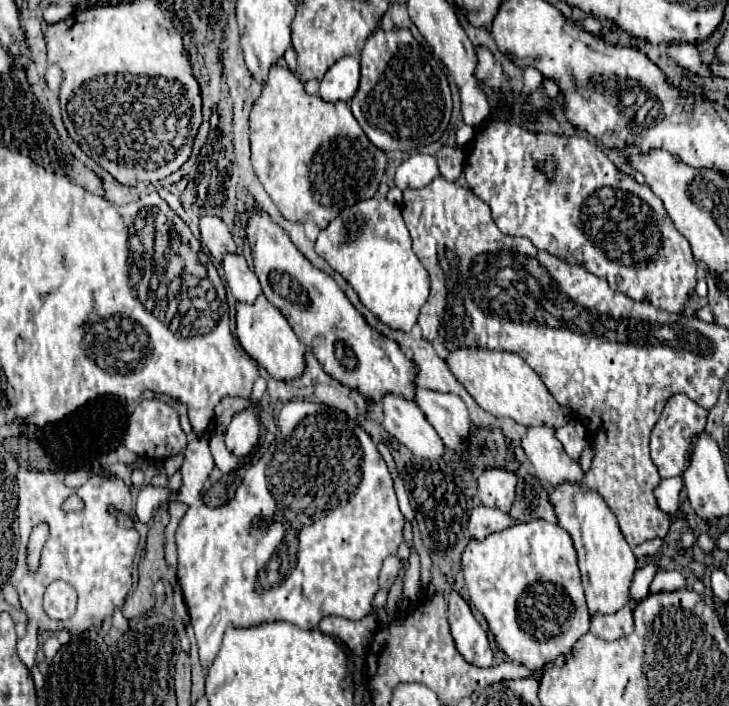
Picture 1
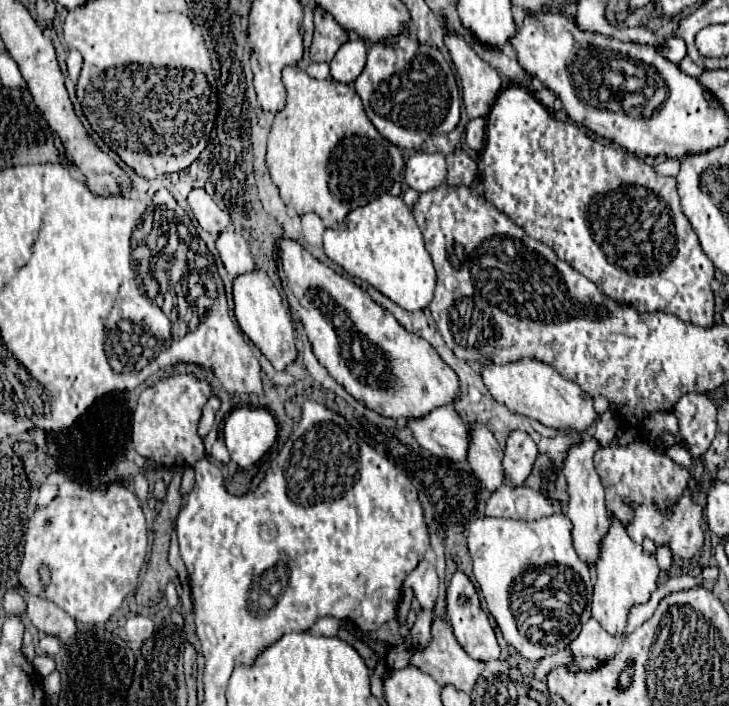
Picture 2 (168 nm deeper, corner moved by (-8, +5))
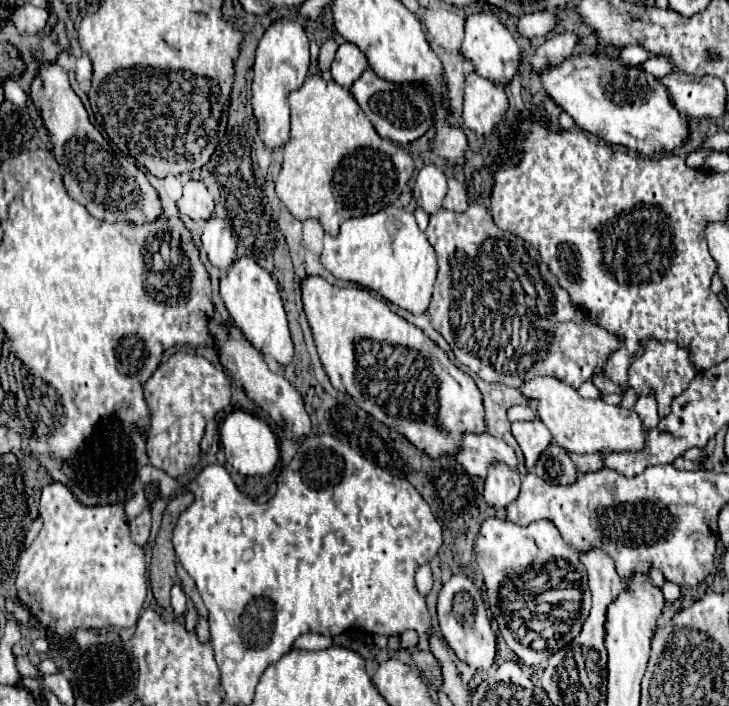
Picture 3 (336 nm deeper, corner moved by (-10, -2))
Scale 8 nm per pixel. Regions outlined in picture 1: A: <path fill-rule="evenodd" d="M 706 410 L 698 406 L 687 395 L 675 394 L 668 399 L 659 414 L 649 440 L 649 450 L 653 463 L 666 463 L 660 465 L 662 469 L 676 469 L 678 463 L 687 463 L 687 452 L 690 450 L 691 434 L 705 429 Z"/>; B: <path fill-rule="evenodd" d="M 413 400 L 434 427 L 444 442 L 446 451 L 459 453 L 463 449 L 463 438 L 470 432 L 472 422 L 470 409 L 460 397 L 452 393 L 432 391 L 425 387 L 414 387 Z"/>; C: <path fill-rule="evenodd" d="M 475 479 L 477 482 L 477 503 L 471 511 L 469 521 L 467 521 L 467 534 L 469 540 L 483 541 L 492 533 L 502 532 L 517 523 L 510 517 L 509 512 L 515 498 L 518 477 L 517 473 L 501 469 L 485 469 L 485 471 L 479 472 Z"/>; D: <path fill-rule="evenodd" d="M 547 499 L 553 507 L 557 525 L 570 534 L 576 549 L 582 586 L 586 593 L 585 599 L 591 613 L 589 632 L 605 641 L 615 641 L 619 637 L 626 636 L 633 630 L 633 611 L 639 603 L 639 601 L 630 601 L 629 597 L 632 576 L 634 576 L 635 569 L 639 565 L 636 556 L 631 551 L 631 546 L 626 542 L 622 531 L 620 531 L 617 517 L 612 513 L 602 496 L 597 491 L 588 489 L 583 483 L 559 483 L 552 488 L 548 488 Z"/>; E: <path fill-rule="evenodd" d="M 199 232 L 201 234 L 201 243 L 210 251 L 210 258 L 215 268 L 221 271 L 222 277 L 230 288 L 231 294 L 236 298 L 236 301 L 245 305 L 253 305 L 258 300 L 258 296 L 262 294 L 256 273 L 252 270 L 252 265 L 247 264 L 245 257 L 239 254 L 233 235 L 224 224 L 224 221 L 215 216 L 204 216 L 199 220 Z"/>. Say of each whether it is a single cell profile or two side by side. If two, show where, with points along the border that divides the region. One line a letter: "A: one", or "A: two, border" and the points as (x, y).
A: one
B: one
C: two, border (477, 503), (487, 507), (498, 508), (508, 514)
D: two, border (630, 601), (613, 613), (593, 612), (591, 614)
E: two, border (238, 254), (228, 252), (223, 257), (221, 271)

